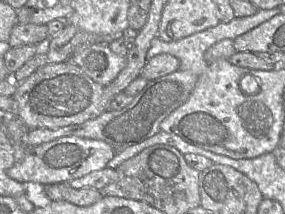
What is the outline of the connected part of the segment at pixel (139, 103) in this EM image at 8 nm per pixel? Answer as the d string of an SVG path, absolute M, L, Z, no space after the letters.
M177 70L168 75L147 82L132 101L120 110L106 110L98 117L82 124L58 129L32 129L28 131L27 146L34 147L61 137L82 137L100 140L108 144L114 155L143 142L160 131L161 122L182 105L193 91L198 78L190 71Z

